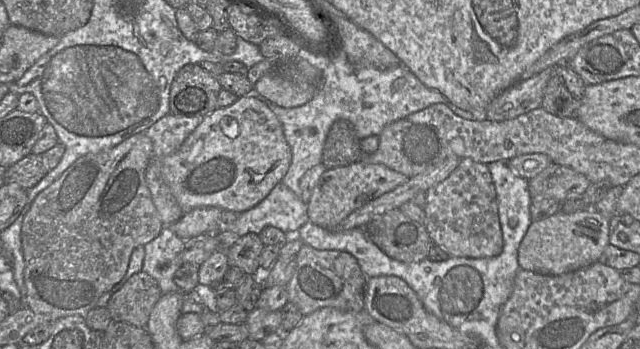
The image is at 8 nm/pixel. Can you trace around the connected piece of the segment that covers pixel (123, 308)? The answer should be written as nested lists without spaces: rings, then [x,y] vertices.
[[[141,270],[110,297],[106,308],[113,321],[146,328],[150,313],[162,294],[156,280]]]

